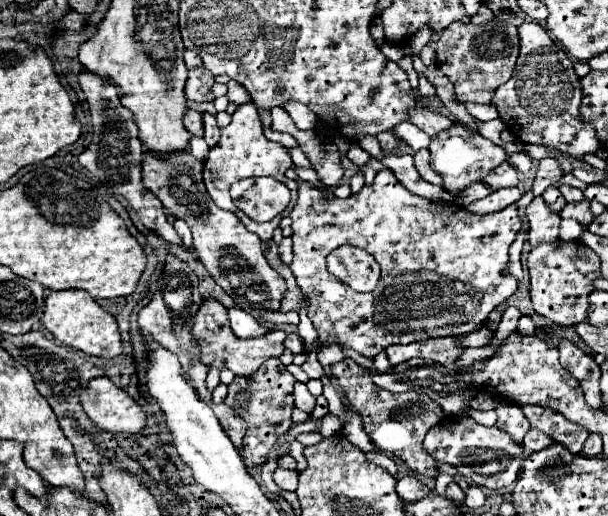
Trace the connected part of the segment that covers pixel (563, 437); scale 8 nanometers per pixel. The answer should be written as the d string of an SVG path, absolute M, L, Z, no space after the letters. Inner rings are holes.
M523 407L523 415L531 423L531 427L551 435L557 443L565 445L573 453L581 453L581 447L589 435L585 427L577 427L575 423L561 417L557 411L549 411L547 407Z

